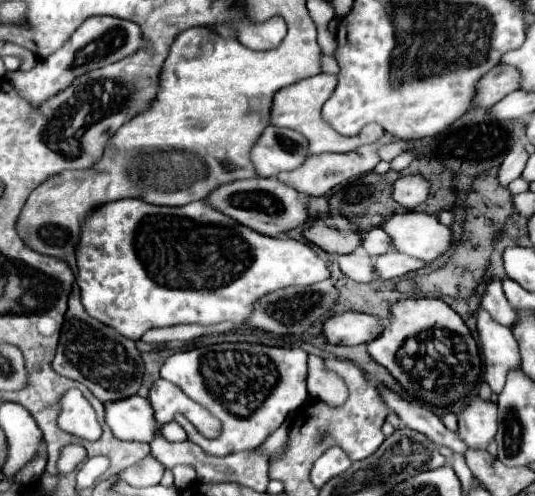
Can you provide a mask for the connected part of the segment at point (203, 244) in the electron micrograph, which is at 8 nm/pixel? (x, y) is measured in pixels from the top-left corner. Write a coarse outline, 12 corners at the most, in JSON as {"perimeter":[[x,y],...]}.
{"perimeter":[[205,201],[103,203],[79,227],[85,311],[133,341],[239,325],[329,277],[311,245]]}

